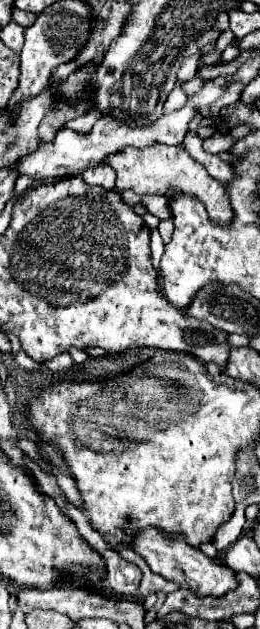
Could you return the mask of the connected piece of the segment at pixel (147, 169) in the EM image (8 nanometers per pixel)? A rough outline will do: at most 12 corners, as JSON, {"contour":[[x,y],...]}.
{"contour":[[181,146],[109,156],[117,188],[189,194],[209,220],[233,222],[227,184]]}

